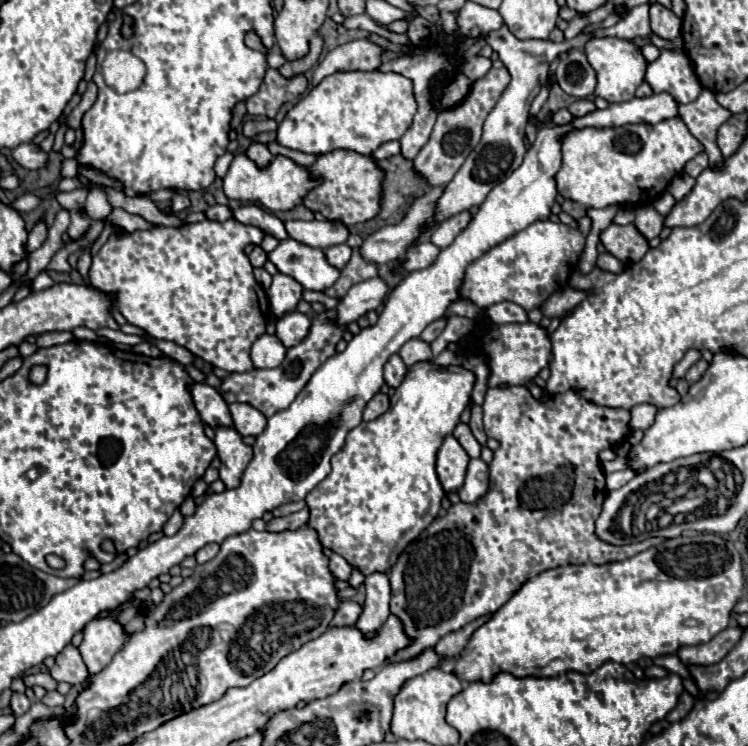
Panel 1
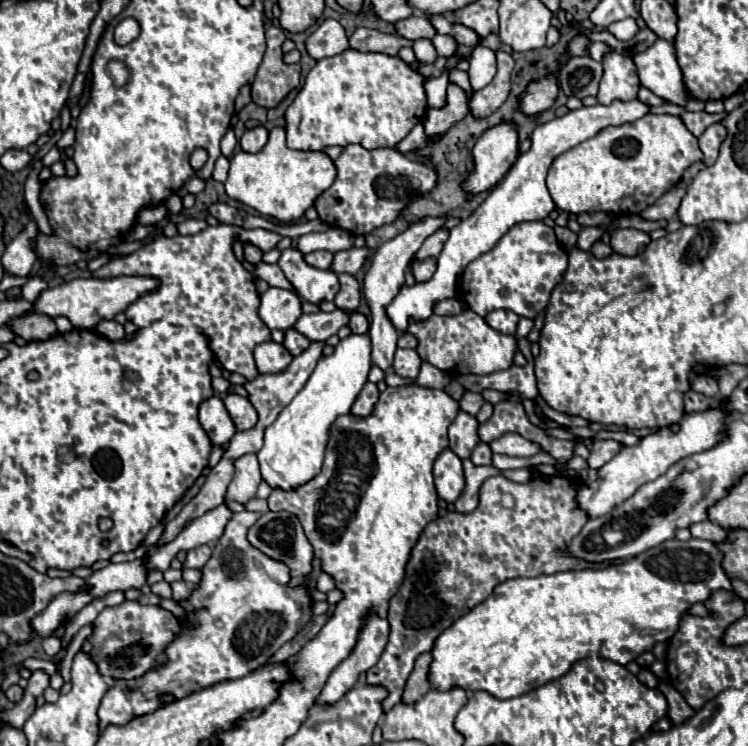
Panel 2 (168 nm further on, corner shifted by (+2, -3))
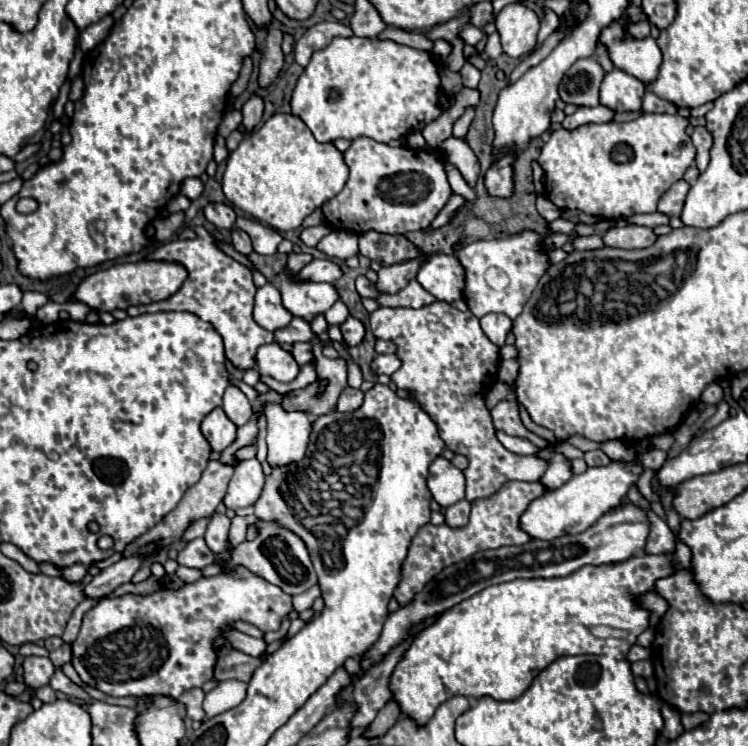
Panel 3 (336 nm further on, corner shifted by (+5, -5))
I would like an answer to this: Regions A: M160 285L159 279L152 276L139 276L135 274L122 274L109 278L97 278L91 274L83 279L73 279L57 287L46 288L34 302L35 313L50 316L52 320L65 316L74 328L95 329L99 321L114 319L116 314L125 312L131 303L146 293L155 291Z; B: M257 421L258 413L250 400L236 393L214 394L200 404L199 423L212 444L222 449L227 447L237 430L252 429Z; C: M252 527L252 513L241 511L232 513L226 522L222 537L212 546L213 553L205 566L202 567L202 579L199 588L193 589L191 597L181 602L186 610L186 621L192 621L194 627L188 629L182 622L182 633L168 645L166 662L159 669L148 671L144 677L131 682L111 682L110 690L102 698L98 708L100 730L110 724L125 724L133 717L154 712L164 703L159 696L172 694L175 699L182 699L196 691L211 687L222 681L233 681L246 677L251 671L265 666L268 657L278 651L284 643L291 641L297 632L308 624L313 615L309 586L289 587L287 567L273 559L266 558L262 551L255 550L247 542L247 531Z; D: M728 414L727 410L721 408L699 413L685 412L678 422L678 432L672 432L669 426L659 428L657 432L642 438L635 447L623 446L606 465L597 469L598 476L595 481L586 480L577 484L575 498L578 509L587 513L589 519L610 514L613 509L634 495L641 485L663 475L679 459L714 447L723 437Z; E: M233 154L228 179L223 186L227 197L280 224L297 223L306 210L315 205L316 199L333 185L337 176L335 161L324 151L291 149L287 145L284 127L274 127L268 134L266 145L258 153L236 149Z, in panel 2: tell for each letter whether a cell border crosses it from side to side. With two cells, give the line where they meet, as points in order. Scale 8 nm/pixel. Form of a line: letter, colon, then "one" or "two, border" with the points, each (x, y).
A: one
B: two, border (222, 396), (227, 413), (237, 429)
C: one
D: one
E: one

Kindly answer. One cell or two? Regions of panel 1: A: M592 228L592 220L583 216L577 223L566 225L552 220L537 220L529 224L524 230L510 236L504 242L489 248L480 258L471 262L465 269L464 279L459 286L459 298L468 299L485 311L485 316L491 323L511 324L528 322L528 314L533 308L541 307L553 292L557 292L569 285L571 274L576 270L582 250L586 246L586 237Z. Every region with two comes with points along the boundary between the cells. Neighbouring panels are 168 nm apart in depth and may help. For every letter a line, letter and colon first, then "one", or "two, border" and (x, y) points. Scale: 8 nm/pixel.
A: two, border (484, 310), (493, 303), (507, 300), (517, 303), (526, 312)

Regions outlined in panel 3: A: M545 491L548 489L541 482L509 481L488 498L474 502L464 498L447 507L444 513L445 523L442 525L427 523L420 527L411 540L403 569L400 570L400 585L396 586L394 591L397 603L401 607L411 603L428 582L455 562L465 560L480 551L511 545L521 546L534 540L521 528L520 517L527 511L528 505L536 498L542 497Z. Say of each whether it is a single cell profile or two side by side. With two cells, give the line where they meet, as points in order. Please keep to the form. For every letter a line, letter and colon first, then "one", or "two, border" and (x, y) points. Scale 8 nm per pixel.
A: two, border (472, 502), (468, 520), (465, 524), (455, 527), (445, 523)

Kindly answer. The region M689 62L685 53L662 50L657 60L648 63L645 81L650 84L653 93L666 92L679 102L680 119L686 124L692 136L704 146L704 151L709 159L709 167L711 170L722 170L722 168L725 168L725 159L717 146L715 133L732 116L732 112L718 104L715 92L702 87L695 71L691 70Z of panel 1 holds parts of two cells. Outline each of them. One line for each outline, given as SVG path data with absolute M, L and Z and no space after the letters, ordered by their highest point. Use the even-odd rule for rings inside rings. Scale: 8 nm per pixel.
M662 50L657 60L648 63L645 81L653 93L666 92L679 104L688 104L696 100L703 88L689 62L685 53Z
M703 87L696 100L679 104L679 113L692 136L704 146L711 170L725 168L725 159L717 146L715 133L732 116L732 112L718 104L715 92Z

